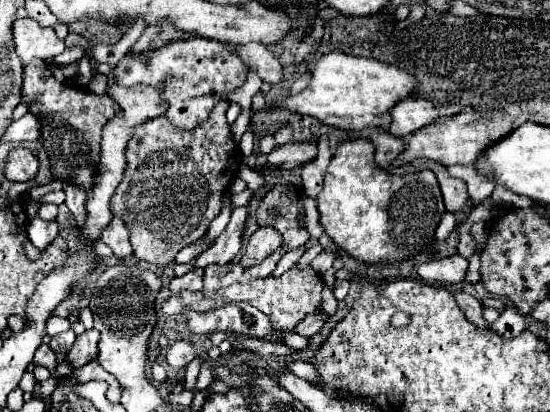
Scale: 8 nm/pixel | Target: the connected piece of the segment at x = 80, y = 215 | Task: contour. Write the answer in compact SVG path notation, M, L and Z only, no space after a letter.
M64 184L64 194L66 194L66 206L70 208L70 212L76 218L76 224L82 224L82 220L86 218L86 190L78 188L78 184Z

